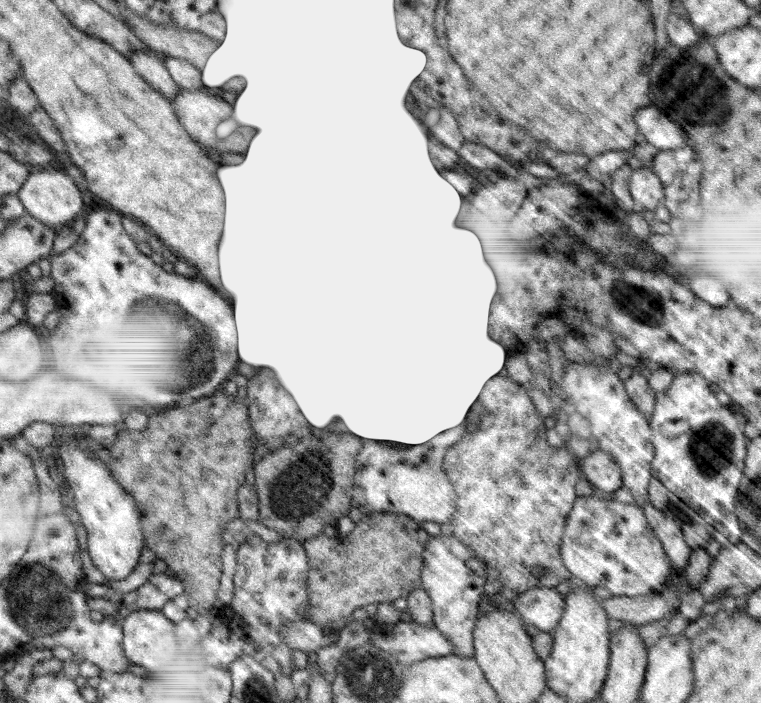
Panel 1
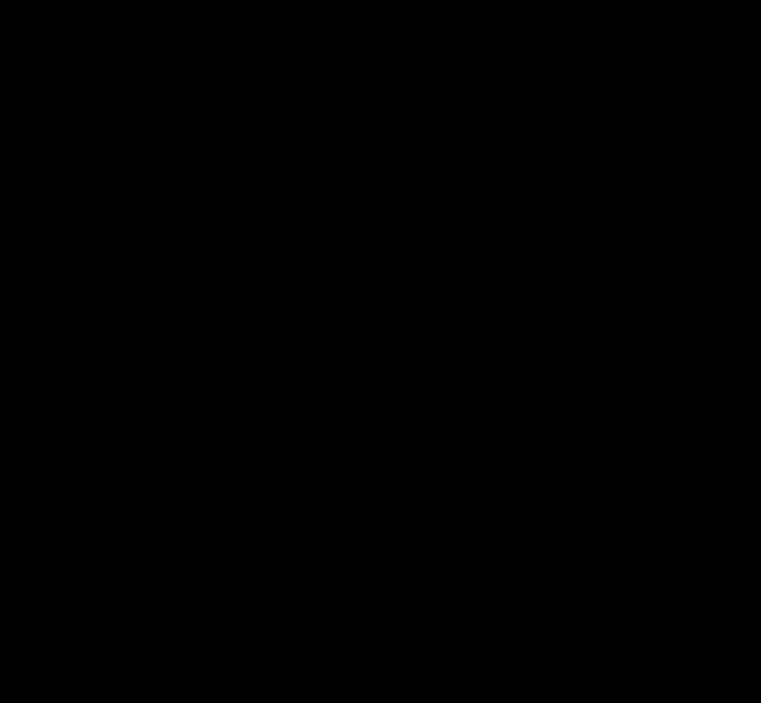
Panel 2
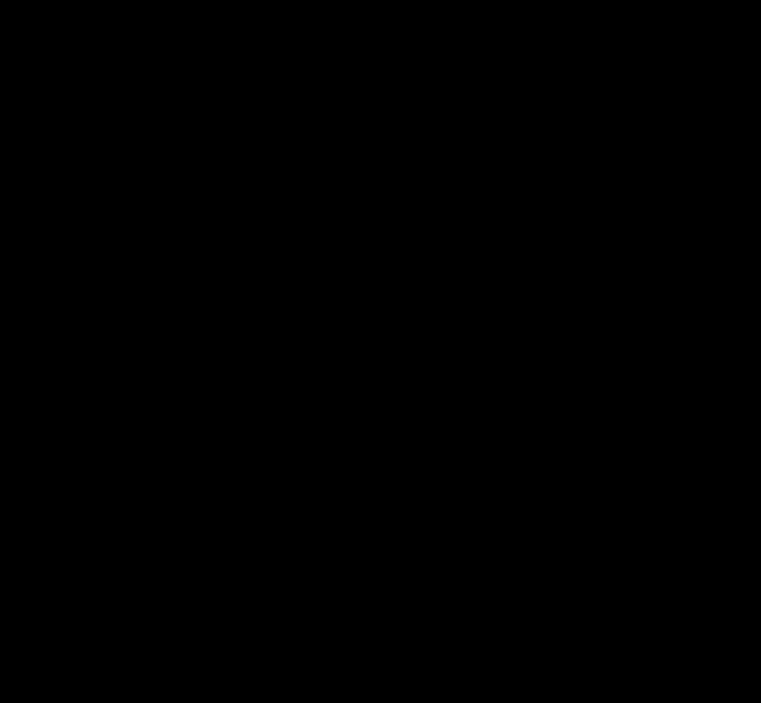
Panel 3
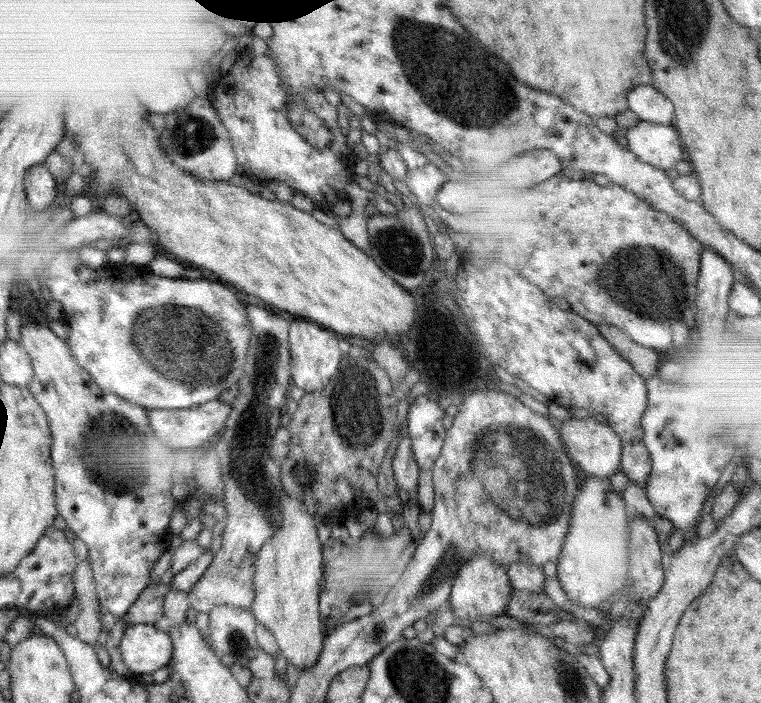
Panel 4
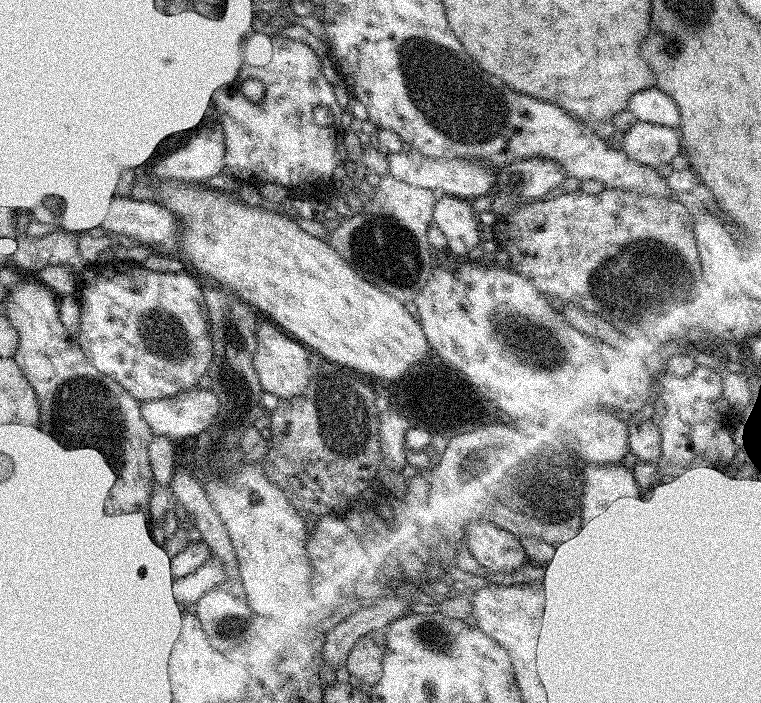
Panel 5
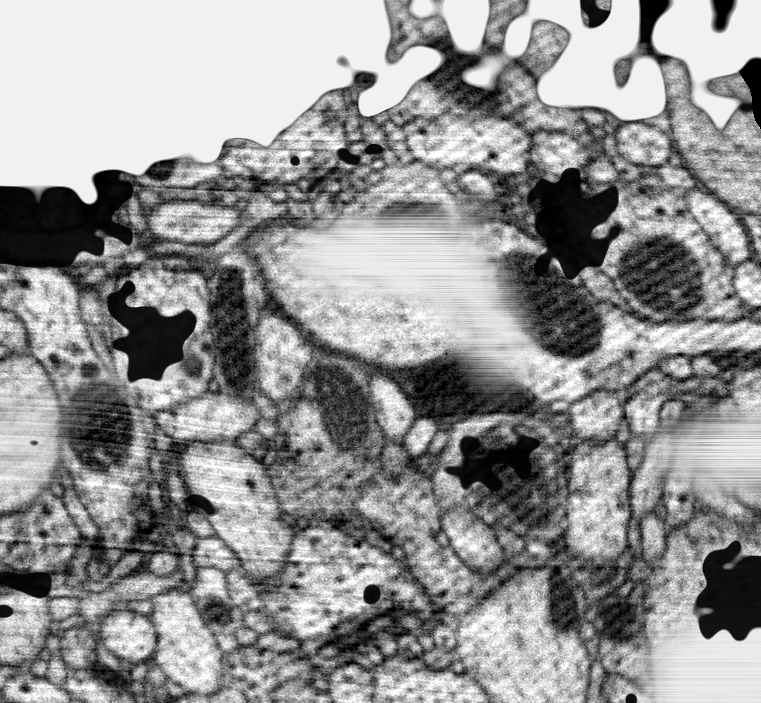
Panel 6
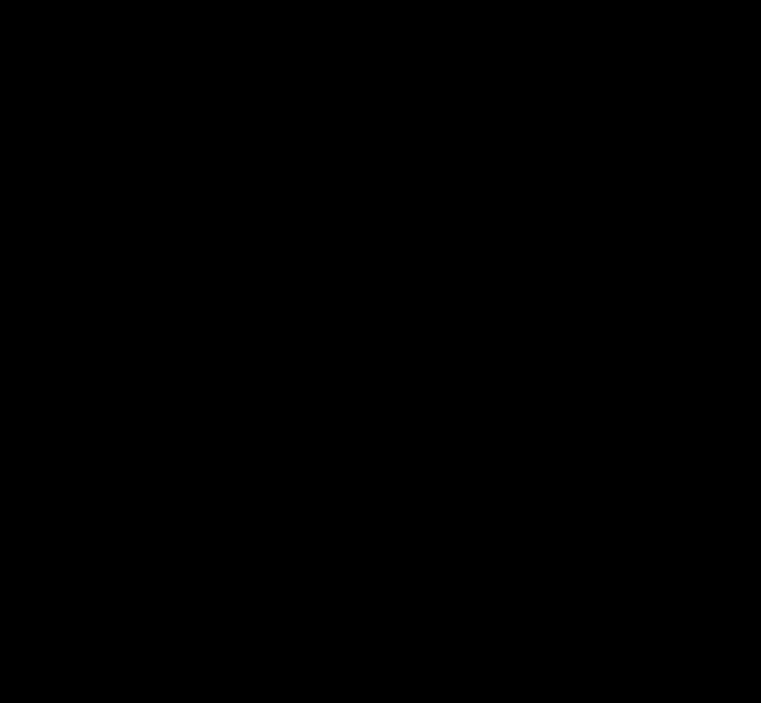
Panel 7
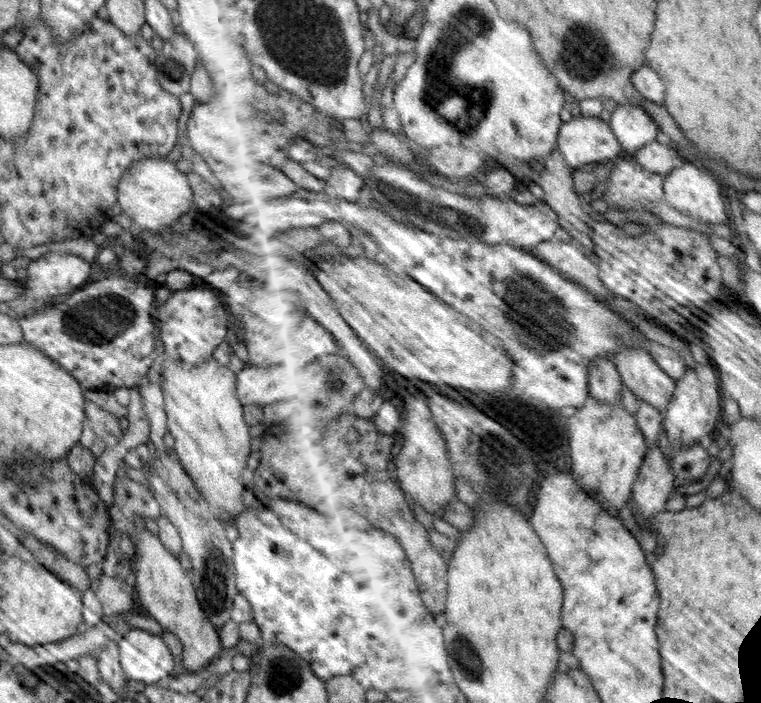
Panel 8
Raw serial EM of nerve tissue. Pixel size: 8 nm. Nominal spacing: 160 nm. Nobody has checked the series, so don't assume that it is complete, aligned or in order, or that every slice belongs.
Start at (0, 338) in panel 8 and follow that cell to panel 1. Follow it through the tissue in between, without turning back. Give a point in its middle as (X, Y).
(16, 355)

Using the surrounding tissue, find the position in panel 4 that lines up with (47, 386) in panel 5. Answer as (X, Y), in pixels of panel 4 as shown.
(64, 411)

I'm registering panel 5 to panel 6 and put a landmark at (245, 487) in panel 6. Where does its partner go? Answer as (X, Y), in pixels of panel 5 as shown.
(249, 476)

